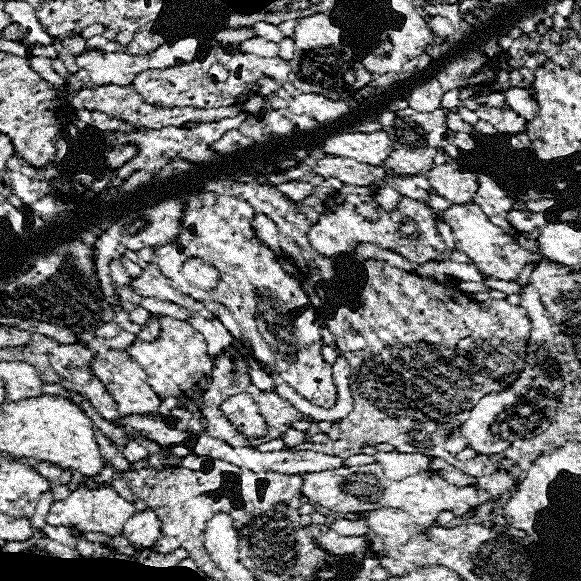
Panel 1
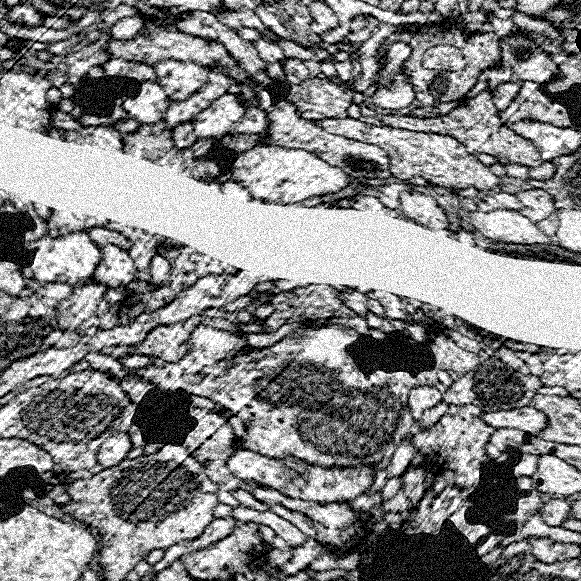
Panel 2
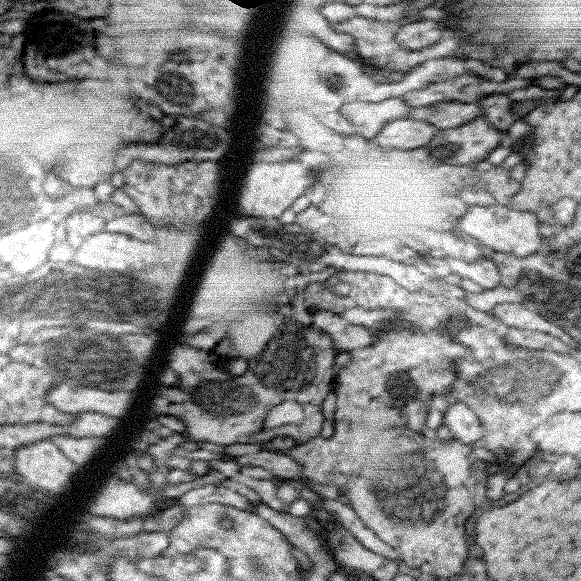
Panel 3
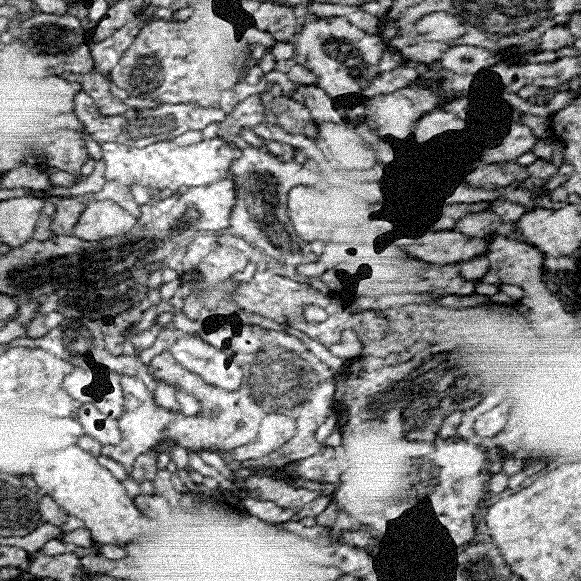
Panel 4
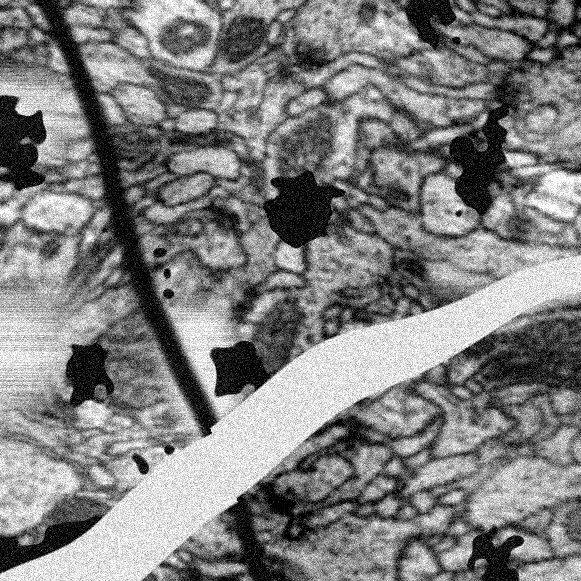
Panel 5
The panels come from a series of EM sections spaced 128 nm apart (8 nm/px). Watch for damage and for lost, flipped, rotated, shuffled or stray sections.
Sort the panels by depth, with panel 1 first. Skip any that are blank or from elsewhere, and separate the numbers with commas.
1, 5, 4, 3, 2

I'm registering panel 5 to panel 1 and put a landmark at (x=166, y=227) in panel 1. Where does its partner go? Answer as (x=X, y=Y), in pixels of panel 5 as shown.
(x=369, y=260)

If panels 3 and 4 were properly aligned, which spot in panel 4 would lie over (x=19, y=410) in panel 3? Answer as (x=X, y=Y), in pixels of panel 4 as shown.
(x=19, y=397)

